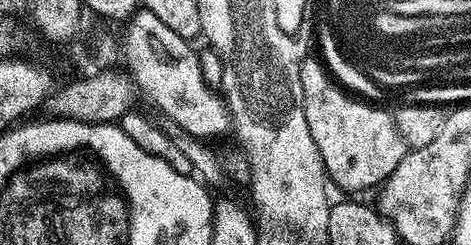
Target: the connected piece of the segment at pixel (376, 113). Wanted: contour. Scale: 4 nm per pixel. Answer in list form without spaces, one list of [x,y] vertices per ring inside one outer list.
[[[306,56],[300,62],[300,79],[302,80],[302,100],[306,112],[306,124],[310,128],[310,136],[314,136],[314,144],[318,144],[318,152],[324,161],[325,175],[333,187],[341,186],[344,190],[368,190],[371,186],[379,187],[402,164],[406,147],[396,127],[395,117],[387,114],[387,109],[376,104],[354,100],[351,94],[345,93],[335,81],[328,79],[329,71],[322,65],[319,57]]]

